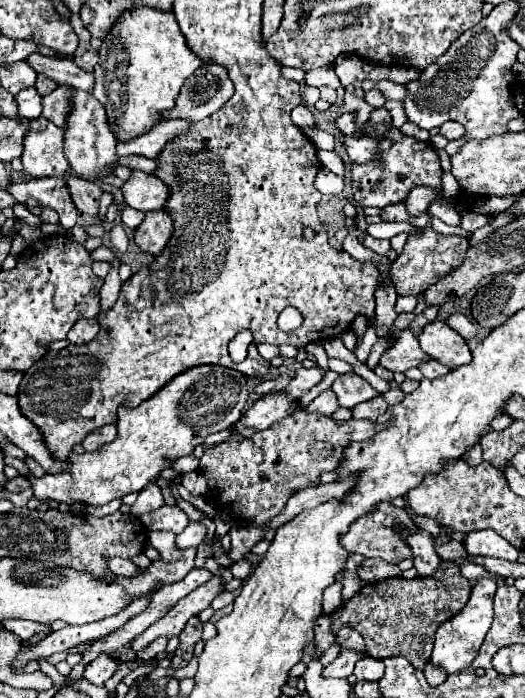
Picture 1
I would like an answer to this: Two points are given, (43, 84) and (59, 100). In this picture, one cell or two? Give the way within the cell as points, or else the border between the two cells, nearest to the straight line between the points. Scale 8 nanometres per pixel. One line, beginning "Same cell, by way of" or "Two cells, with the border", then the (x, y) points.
Two cells, with the border (42, 96), (48, 95), (49, 93), (51, 93), (51, 91), (54, 91), (58, 87), (58, 85)

